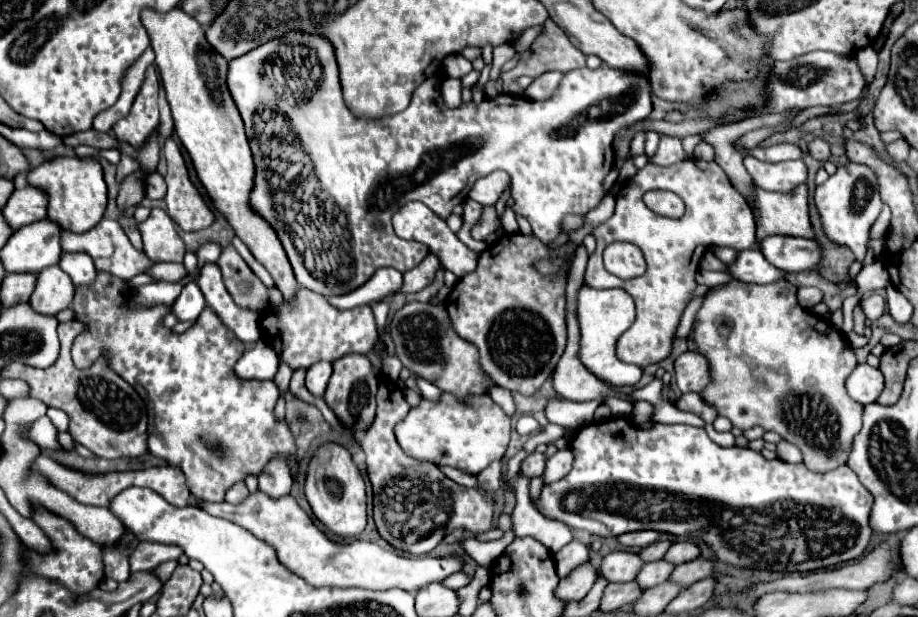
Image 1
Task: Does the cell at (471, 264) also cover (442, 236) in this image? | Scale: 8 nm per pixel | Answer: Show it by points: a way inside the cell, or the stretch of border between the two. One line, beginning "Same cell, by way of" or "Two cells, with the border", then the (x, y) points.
Same cell, by way of (460, 262)

